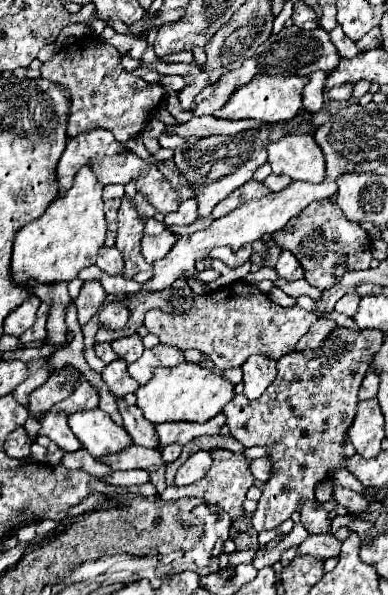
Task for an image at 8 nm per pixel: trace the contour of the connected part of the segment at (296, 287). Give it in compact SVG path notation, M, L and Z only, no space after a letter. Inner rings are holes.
M276 279L274 281L274 285L276 287L280 287L286 295L290 295L290 297L302 297L302 295L308 295L310 299L314 299L314 301L318 301L320 297L322 297L322 291L318 291L316 287L312 287L310 283L306 283L304 279L298 279L298 281L286 281L286 279Z

